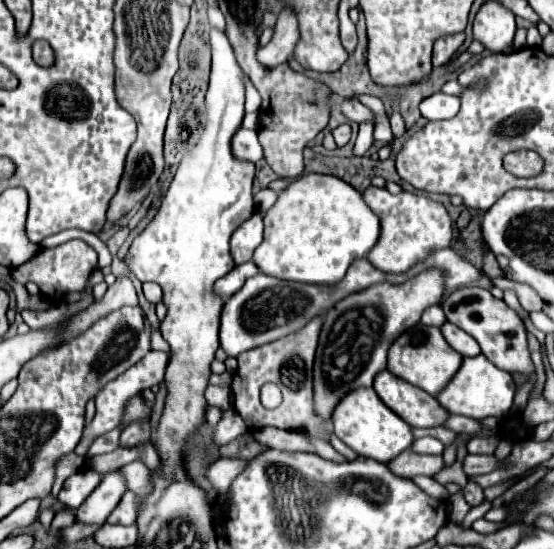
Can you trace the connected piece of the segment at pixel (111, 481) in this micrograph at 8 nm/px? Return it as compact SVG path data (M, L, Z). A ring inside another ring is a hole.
M118 470L108 472L100 486L86 498L86 502L76 510L76 522L80 524L98 524L102 526L110 512L120 502L126 492L126 482Z

